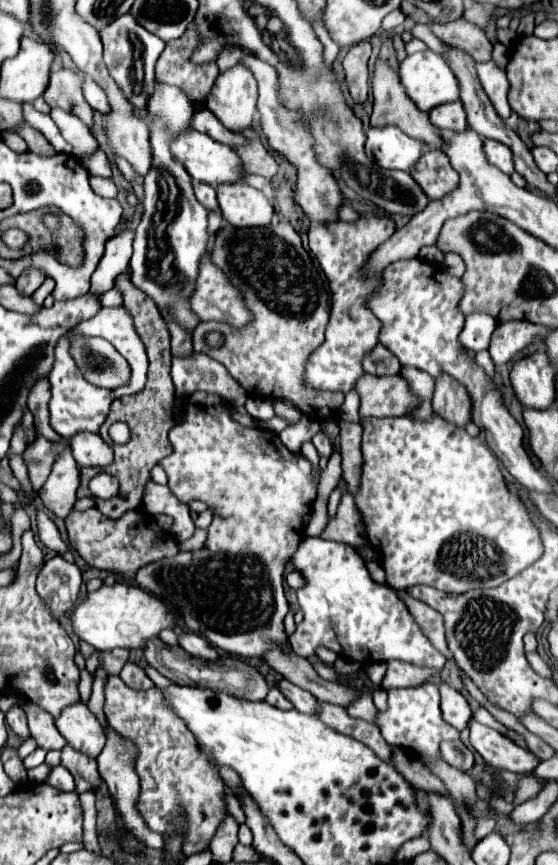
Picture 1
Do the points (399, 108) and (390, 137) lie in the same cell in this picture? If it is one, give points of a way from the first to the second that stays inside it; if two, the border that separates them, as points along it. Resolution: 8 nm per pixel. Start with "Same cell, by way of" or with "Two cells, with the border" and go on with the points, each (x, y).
Two cells, with the border (369, 127), (383, 128), (395, 126), (401, 129), (402, 132), (405, 132), (410, 138), (422, 141), (422, 144), (425, 144), (428, 148)

